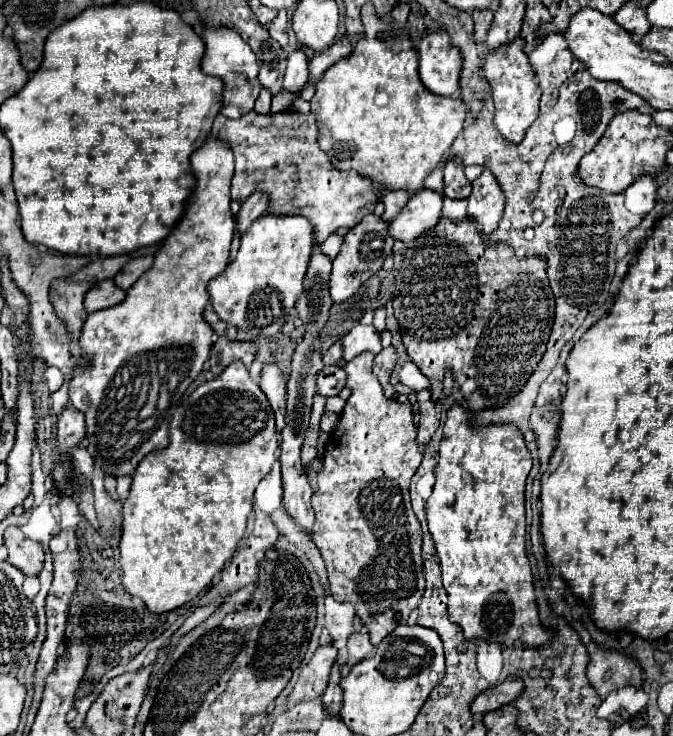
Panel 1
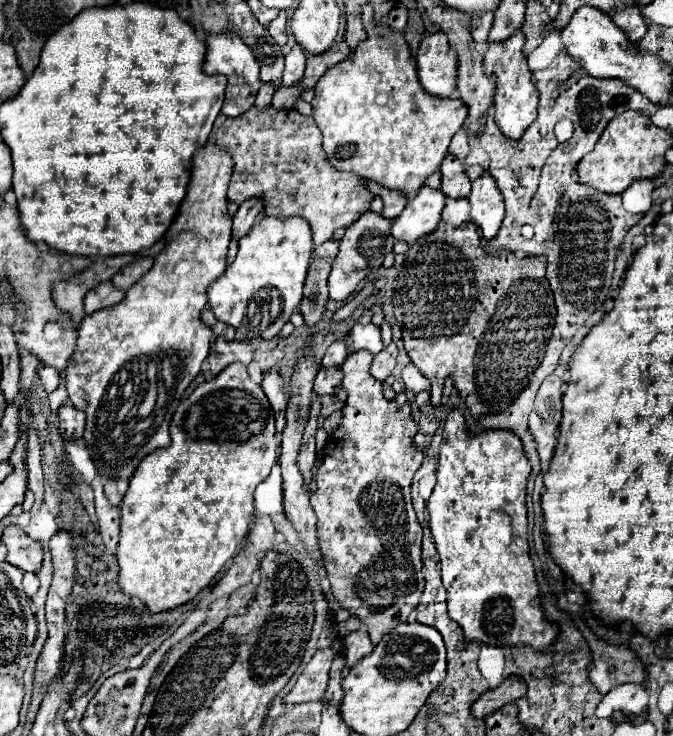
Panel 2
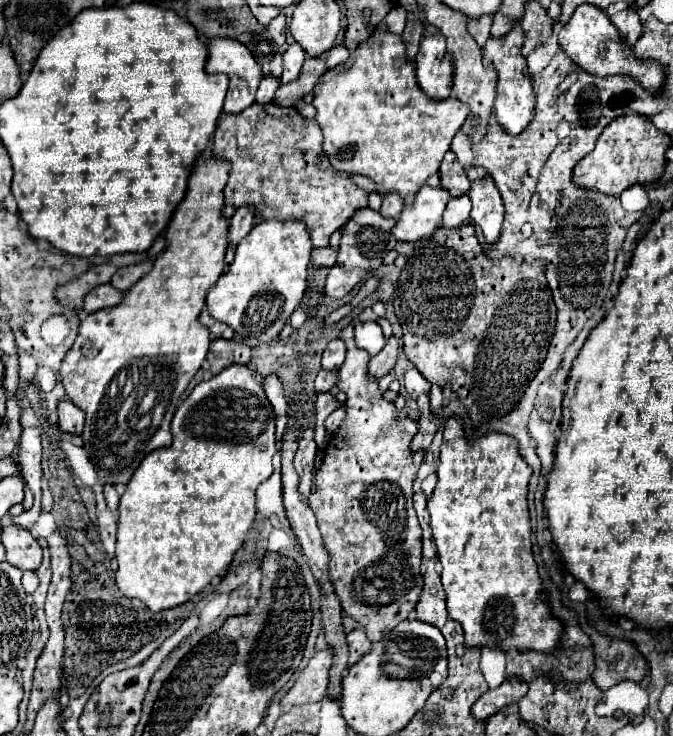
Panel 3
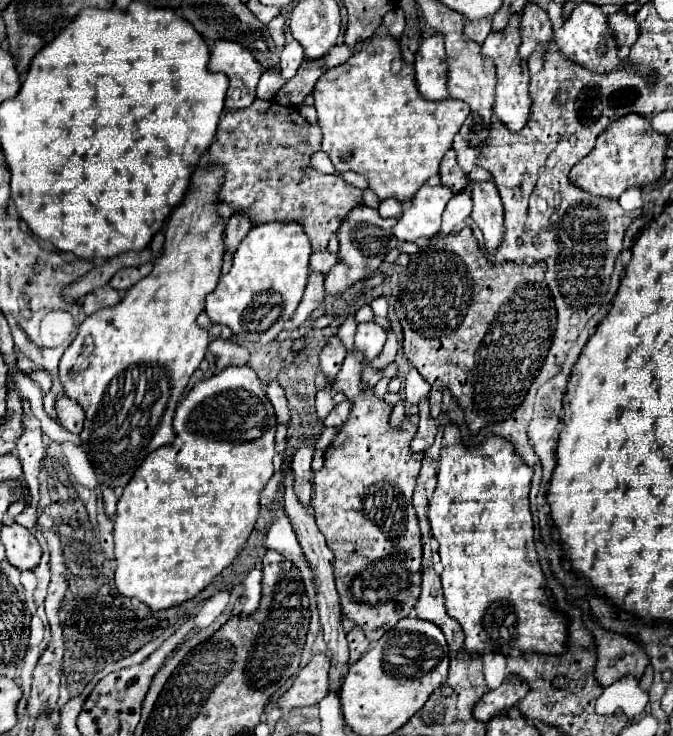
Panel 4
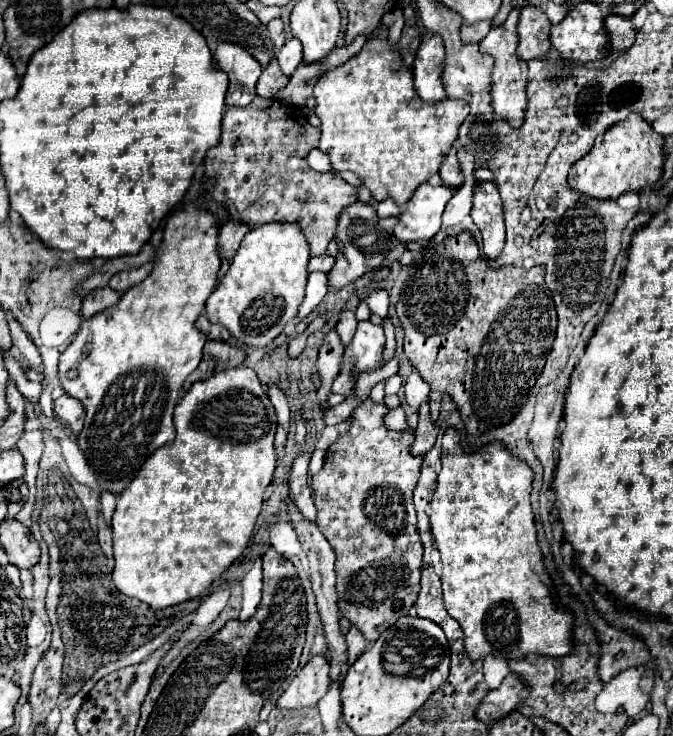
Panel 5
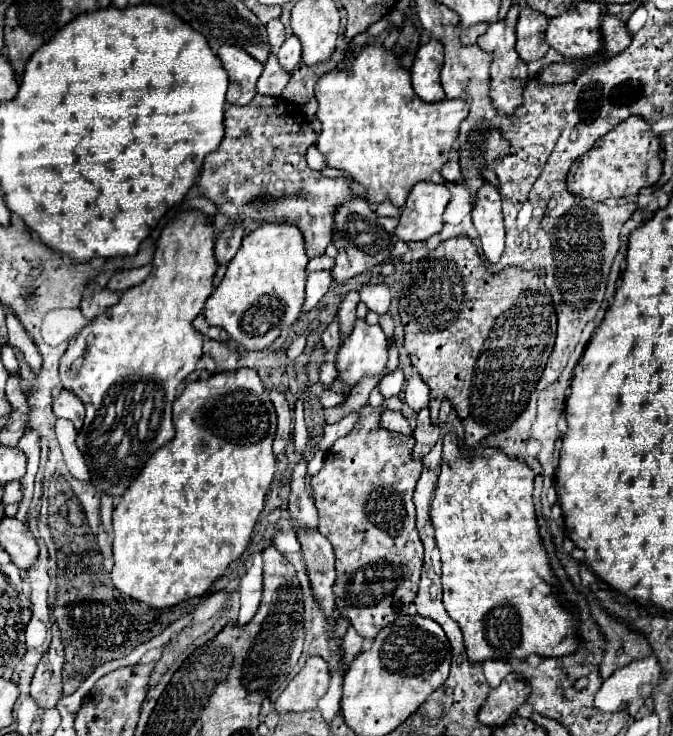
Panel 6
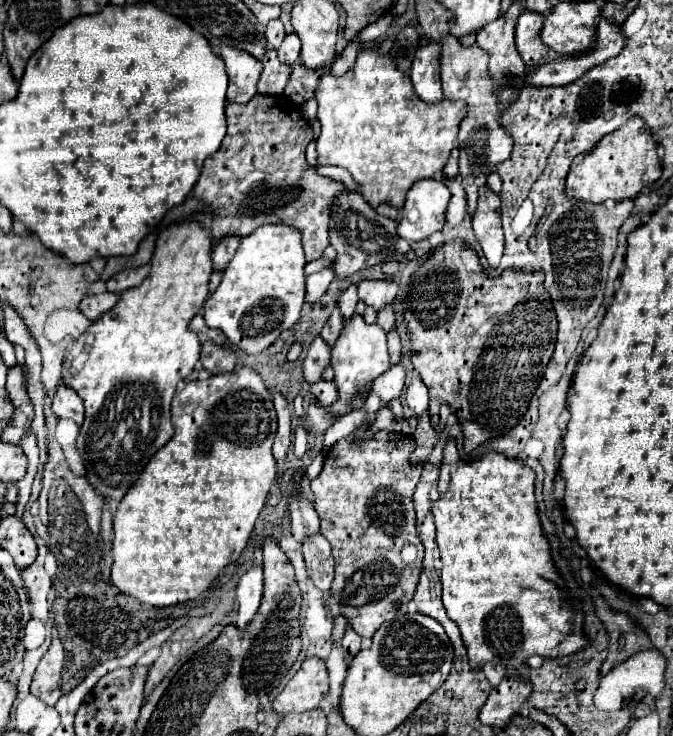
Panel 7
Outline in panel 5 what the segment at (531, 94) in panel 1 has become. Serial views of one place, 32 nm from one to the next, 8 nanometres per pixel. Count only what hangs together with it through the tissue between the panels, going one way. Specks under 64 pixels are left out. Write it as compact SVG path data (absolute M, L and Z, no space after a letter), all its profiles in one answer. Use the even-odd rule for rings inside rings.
M514 8L508 14L508 20L500 26L492 26L490 32L486 34L486 38L480 42L480 50L494 58L494 68L492 68L492 106L494 106L494 112L500 114L502 118L506 118L514 128L518 128L522 124L522 116L524 116L524 108L526 108L526 84L528 84L528 66L516 54L518 16L520 16L520 10Z

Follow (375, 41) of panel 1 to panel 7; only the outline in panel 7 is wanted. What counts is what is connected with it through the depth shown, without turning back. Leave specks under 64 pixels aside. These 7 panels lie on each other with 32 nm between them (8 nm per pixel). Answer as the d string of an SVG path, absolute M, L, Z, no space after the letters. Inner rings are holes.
M376 48L360 50L354 68L344 76L334 78L332 74L324 74L316 88L316 100L318 120L322 124L320 138L316 140L318 162L346 168L356 180L360 194L372 208L390 204L400 210L404 206L406 192L416 180L432 178L436 172L440 172L448 162L450 150L454 148L458 124L466 116L466 104L460 100L442 100L436 104L422 102L416 96L410 78L398 72L394 62L388 56L378 54Z

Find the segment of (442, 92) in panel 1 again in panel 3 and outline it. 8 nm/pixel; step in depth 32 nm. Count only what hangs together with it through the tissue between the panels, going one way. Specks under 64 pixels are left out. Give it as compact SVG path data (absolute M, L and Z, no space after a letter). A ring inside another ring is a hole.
M440 32L422 40L416 54L416 78L428 98L444 100L450 96L452 58L446 52L446 40Z

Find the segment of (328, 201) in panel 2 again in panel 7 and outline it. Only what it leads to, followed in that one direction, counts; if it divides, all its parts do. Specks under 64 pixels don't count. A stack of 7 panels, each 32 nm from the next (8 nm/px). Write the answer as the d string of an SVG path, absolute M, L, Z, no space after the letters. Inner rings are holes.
M256 94L248 104L226 104L226 120L228 132L222 140L220 150L204 162L202 174L194 188L220 188L216 194L216 206L212 212L194 212L192 220L198 222L212 234L212 246L220 236L248 236L258 226L264 224L288 224L300 230L302 248L306 254L306 262L322 256L328 246L328 226L330 226L330 202L334 196L344 192L344 184L332 178L316 174L306 162L306 146L314 138L312 126L302 118L300 108L292 104L286 96L268 96Z

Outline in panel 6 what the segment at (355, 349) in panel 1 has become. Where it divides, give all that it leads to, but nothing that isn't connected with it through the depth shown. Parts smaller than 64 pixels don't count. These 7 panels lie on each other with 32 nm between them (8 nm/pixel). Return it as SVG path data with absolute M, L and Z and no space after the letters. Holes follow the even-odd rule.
M356 318L354 328L340 340L340 348L336 352L336 370L344 384L344 398L350 396L364 376L382 374L386 370L386 362L388 342L382 328Z

